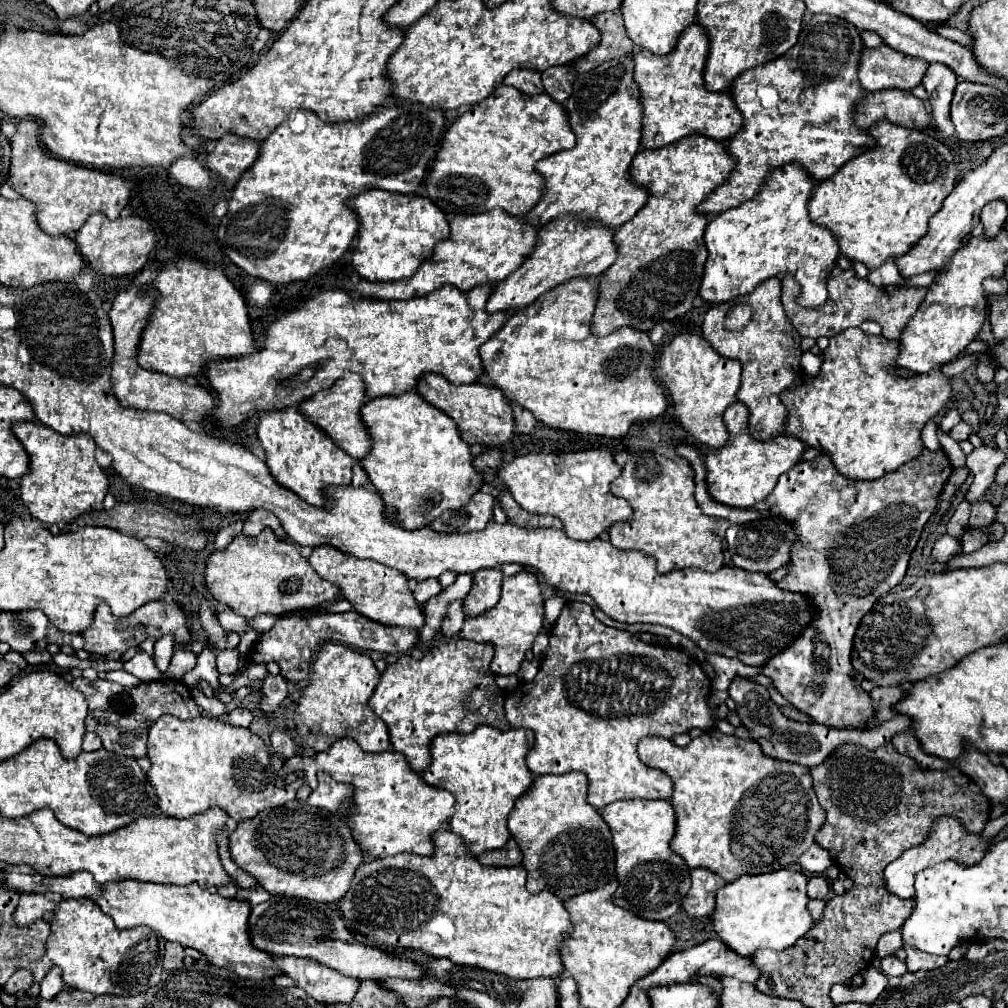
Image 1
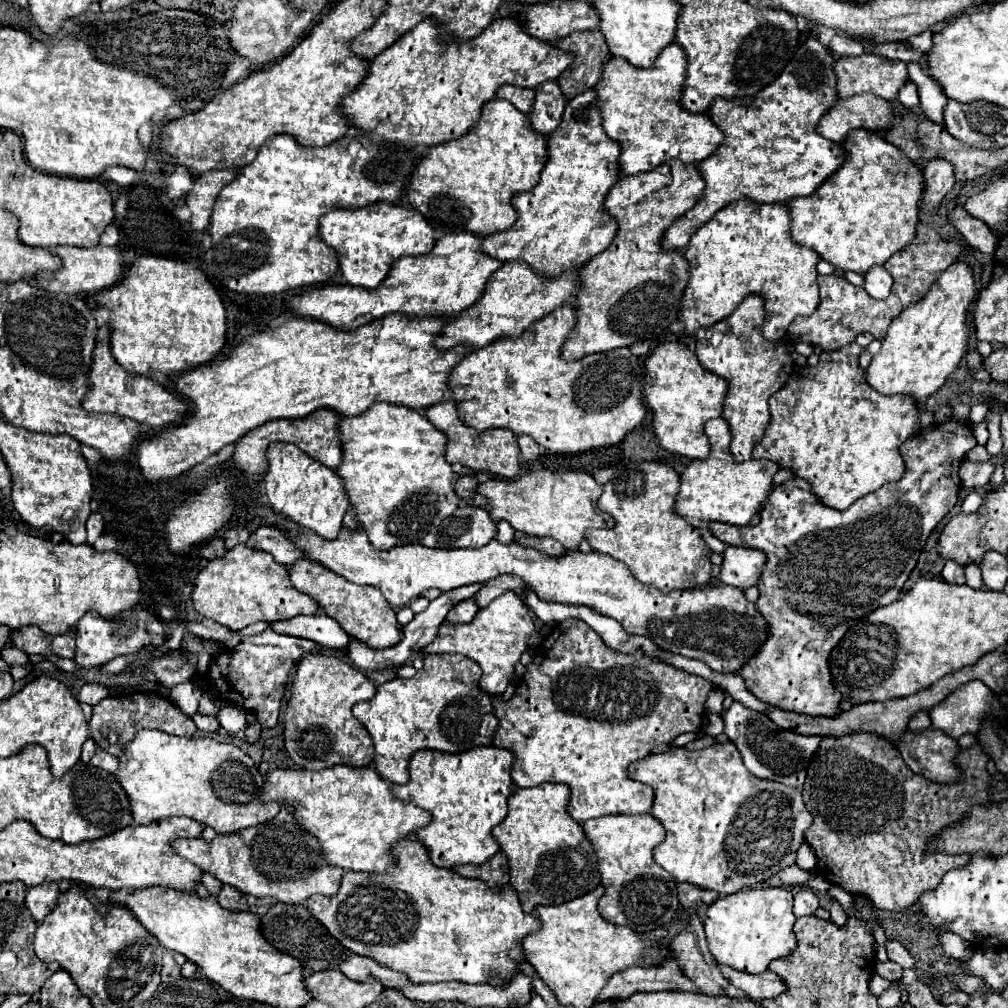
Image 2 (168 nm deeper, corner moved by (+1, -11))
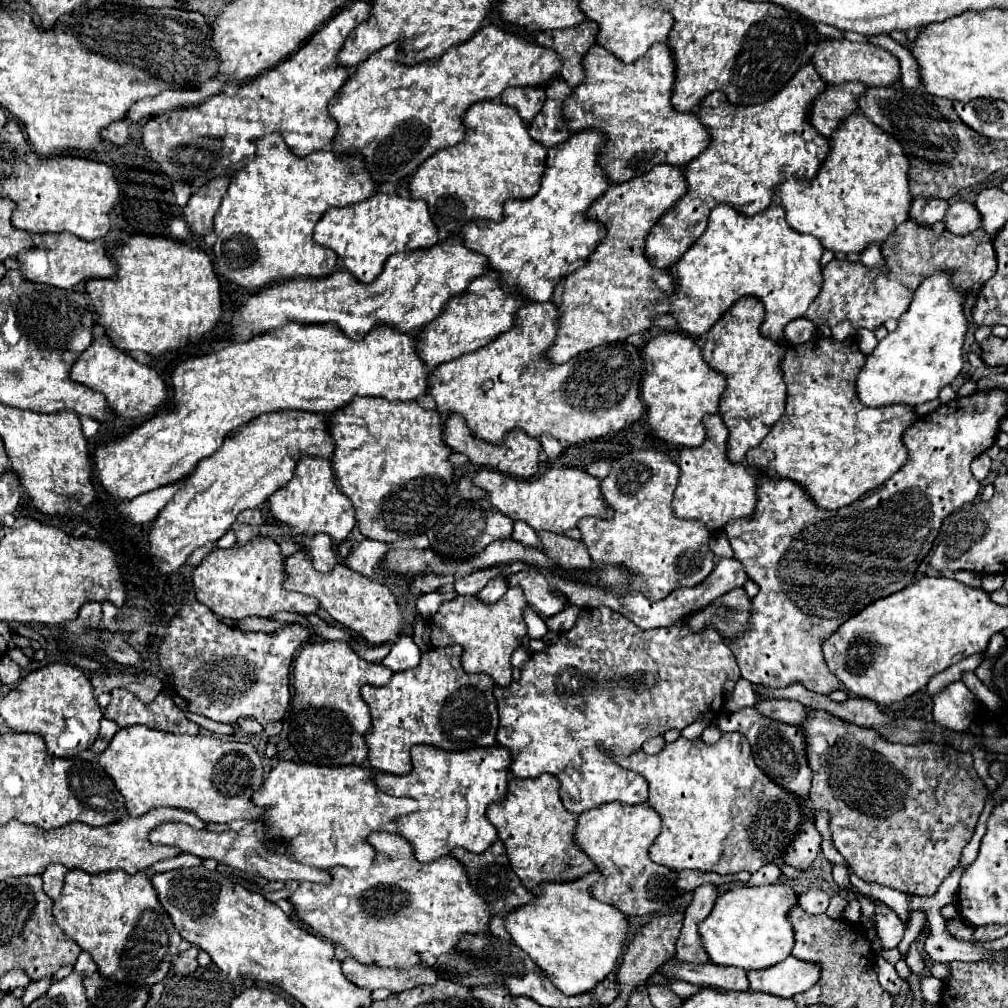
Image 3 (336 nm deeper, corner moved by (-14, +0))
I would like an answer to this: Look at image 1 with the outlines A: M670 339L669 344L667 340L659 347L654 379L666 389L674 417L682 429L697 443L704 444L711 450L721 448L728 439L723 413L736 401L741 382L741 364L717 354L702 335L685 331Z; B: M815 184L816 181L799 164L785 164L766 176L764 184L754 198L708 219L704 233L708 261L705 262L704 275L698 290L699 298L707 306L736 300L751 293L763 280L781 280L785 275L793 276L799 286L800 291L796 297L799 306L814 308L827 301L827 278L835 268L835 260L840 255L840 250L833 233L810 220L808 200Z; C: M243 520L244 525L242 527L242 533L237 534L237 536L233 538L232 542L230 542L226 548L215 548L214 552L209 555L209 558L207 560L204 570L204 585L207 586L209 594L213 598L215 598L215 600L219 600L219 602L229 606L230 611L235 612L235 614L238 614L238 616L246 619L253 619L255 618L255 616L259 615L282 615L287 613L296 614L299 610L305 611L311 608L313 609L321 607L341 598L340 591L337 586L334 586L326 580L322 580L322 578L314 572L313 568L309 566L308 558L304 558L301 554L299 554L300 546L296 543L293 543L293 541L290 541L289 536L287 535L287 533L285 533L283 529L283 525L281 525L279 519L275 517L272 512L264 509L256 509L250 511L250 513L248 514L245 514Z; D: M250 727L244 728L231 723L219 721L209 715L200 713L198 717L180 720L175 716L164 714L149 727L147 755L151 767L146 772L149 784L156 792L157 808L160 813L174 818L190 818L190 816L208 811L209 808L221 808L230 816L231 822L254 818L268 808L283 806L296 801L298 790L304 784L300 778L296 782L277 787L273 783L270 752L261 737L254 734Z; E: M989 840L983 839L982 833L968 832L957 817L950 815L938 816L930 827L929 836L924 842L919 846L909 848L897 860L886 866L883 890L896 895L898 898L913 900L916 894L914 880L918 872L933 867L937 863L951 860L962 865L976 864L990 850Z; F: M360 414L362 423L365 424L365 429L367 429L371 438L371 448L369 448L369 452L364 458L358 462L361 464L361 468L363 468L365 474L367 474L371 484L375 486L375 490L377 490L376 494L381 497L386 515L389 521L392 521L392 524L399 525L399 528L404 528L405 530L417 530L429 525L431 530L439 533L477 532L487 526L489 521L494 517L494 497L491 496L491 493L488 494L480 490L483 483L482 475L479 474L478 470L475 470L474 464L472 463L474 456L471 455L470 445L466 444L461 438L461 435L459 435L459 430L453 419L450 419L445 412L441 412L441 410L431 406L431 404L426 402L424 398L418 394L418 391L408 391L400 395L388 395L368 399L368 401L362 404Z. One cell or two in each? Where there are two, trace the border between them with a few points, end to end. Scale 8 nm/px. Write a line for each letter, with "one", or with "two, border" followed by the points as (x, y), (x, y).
A: one
B: one
C: two, border (242, 533), (254, 536), (268, 527), (280, 539), (290, 542)
D: one
E: one
F: two, border (479, 488), (460, 507), (446, 510), (427, 524)

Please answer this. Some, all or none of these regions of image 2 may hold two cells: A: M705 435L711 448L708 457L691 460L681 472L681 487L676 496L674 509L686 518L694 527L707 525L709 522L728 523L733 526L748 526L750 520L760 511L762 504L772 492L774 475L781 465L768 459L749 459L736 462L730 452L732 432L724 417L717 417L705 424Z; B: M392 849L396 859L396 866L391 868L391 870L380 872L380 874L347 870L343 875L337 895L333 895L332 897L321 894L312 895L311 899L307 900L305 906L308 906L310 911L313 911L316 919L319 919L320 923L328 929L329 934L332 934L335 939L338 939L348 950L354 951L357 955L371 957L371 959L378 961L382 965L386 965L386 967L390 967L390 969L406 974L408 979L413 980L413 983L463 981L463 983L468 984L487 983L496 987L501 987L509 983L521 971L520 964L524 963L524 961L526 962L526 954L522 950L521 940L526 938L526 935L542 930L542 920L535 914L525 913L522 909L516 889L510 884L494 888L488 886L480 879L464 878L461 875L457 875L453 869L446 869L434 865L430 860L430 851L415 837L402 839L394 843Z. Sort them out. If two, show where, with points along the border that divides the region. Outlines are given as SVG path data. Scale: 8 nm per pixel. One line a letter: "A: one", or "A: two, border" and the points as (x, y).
A: one
B: one

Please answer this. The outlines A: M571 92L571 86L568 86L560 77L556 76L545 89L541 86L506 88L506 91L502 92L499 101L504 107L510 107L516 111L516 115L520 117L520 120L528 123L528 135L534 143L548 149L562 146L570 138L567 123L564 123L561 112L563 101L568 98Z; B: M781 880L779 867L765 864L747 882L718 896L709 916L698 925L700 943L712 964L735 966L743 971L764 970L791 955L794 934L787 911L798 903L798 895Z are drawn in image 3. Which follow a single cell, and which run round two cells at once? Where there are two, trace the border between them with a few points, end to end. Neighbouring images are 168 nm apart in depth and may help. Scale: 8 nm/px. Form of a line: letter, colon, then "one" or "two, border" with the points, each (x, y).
A: two, border (544, 89), (545, 98), (542, 106), (528, 123)
B: two, border (781, 881), (758, 886), (745, 886), (742, 884)

